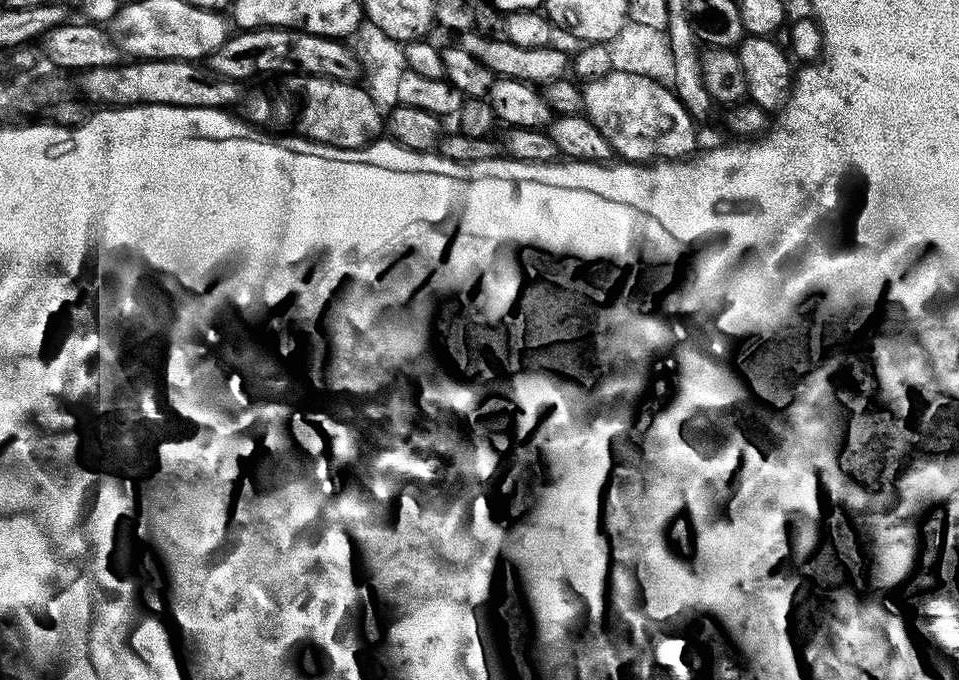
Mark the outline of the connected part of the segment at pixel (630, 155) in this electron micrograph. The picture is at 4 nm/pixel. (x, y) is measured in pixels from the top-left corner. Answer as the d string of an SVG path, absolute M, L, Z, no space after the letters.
M613 70L604 77L585 83L582 91L587 118L609 140L613 151L625 161L682 160L697 151L697 121L693 120L671 87L660 85L642 74Z

